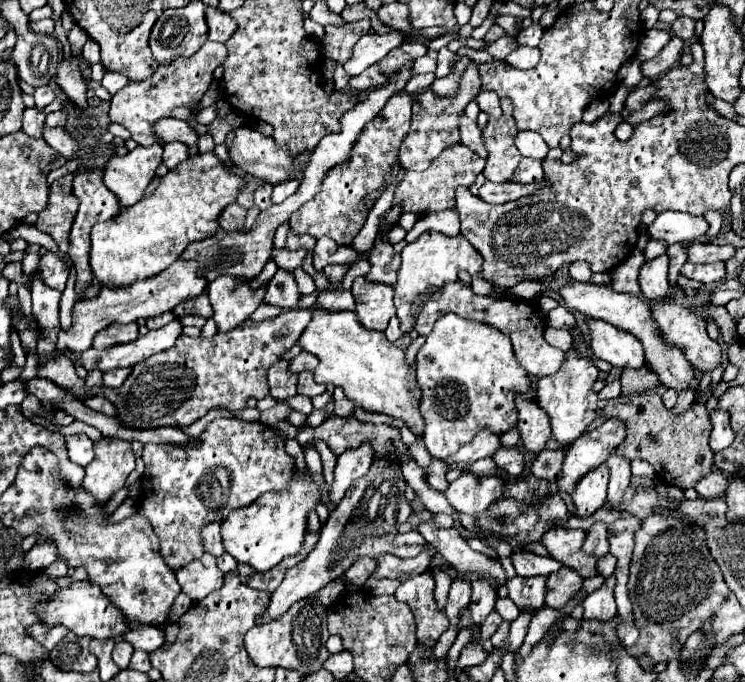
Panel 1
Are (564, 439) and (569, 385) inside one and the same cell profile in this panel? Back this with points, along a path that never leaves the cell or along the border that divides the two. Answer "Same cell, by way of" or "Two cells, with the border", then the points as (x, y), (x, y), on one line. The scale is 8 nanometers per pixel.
Same cell, by way of (563, 396)

